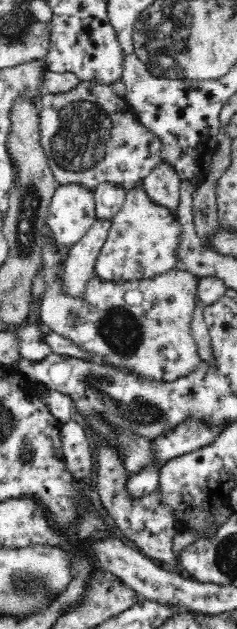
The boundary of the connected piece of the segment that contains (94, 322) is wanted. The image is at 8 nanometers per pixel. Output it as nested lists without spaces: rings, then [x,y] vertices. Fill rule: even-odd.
[[[53,241],[45,246],[43,255],[42,266],[38,269],[44,271],[46,284],[41,322],[51,331],[109,359],[116,368],[135,369],[151,379],[170,383],[199,368],[202,360],[191,332],[191,320],[197,308],[195,300],[199,296],[194,274],[173,267],[151,278],[117,284],[95,277],[87,285],[83,298],[73,298],[62,289],[59,276],[63,260]]]

